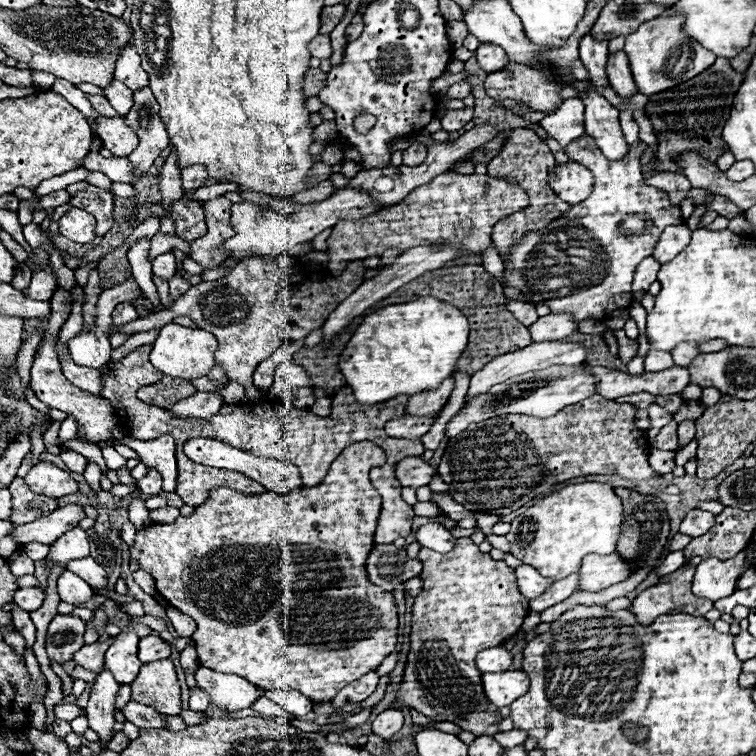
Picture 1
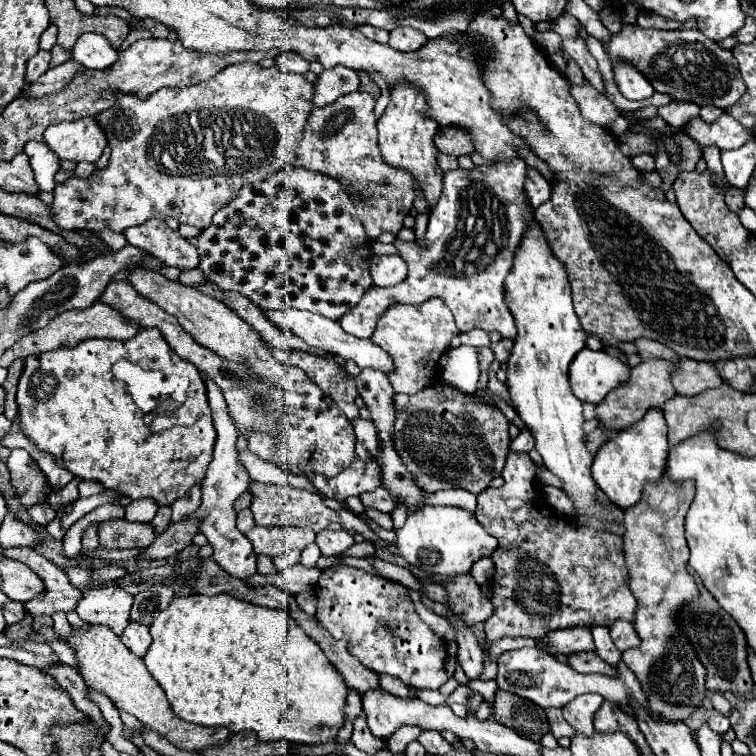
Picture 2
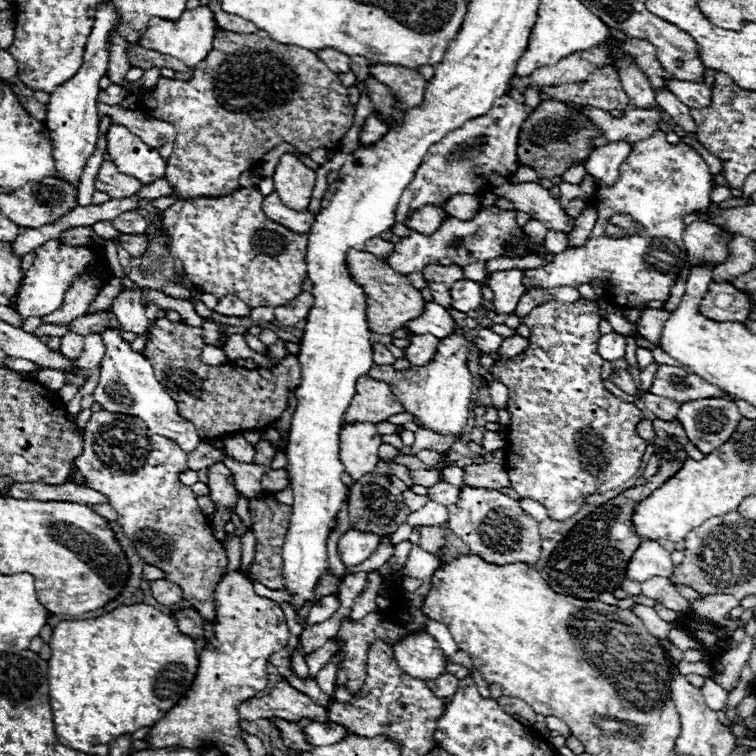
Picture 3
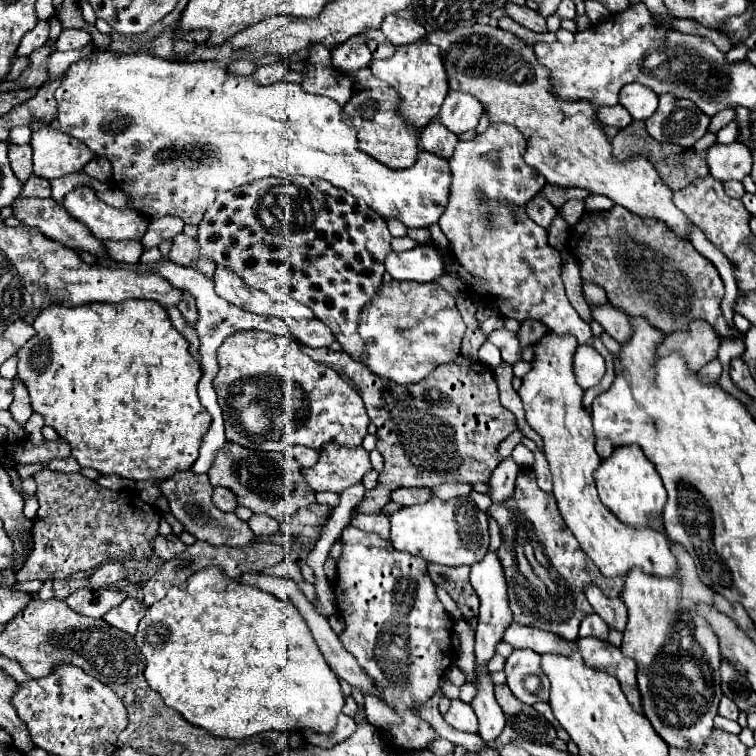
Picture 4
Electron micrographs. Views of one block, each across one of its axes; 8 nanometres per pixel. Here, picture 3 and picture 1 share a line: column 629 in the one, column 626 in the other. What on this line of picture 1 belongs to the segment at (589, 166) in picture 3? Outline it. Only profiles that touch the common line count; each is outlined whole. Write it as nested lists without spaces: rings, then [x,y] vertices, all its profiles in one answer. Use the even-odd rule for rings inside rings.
[[[594,90],[580,94],[580,100],[586,106],[586,134],[594,138],[596,146],[608,156],[608,160],[622,160],[630,146],[622,136],[618,120],[620,110]]]

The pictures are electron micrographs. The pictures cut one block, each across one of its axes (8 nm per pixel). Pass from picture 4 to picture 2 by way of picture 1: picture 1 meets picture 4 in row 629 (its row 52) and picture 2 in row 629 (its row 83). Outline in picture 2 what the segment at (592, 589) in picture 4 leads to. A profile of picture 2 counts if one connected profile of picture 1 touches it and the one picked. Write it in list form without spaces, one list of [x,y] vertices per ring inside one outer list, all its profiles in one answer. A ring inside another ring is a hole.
[[[616,620],[610,626],[610,636],[612,636],[612,640],[620,652],[640,644],[640,638],[636,638],[636,630],[632,630],[632,624],[626,620]]]

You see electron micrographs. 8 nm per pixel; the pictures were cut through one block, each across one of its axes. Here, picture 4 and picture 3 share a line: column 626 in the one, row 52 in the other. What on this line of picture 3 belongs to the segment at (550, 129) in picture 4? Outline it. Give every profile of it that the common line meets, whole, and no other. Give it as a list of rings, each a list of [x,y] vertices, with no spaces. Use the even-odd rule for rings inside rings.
[[[198,6],[194,10],[186,10],[180,20],[162,20],[162,18],[154,18],[150,20],[150,26],[146,30],[144,36],[140,36],[140,44],[144,48],[156,50],[160,54],[168,54],[174,56],[178,60],[182,60],[186,66],[196,66],[198,62],[202,62],[208,52],[212,50],[212,42],[216,36],[216,20],[214,20],[214,12],[208,6]]]

